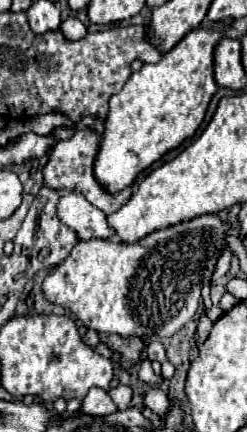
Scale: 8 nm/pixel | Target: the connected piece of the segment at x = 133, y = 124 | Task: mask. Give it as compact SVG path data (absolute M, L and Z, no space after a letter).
M224 20L202 22L166 52L160 62L144 64L134 72L124 88L110 98L108 120L104 122L106 130L100 142L100 160L96 160L100 184L112 188L112 192L120 192L124 184L132 184L134 178L160 160L160 156L196 134L218 90L214 80L214 50L216 44L226 38L226 28L228 24Z

